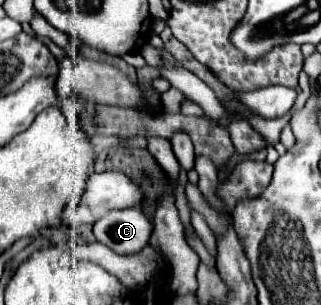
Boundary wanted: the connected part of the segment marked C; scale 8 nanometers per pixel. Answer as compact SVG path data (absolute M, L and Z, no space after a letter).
M139 208L109 210L93 226L97 242L109 246L117 254L135 254L147 246L151 222Z

